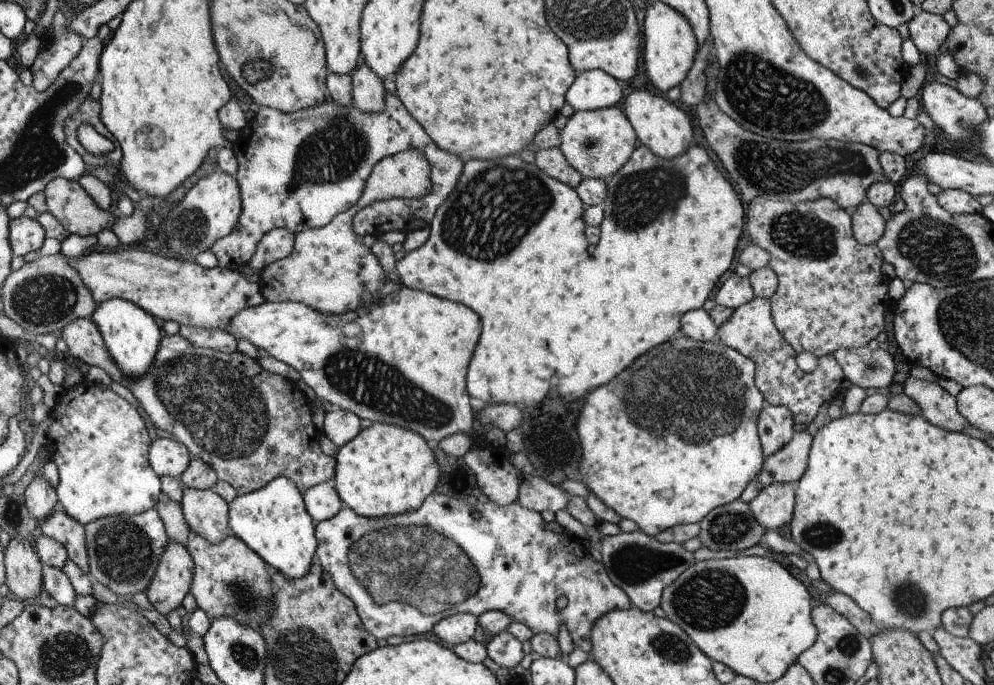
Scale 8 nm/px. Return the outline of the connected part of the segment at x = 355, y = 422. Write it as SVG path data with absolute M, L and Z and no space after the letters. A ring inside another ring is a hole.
M335 408L325 416L323 433L338 447L353 440L362 430L361 419L352 412Z

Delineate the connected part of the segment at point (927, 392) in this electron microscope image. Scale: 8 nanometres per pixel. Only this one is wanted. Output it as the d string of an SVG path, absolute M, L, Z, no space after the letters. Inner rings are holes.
M910 376L903 387L903 394L910 396L920 406L923 418L933 426L952 432L963 432L970 426L970 422L957 410L955 397L943 390L938 383Z

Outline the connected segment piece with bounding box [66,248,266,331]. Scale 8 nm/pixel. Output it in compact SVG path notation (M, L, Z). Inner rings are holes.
M138 248L89 251L80 258L69 258L68 264L82 276L90 288L96 305L122 298L142 307L154 318L172 320L187 325L212 330L228 328L230 320L244 308L260 306L266 300L256 282L247 280L237 269L204 269L188 257L166 257Z

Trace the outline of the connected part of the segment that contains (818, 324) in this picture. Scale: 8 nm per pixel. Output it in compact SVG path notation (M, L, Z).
M765 196L756 198L756 202L752 202L748 206L748 222L747 230L752 243L761 247L770 254L770 263L768 267L777 275L778 287L774 295L769 299L771 304L771 314L774 325L778 328L778 332L792 349L798 354L801 352L810 352L816 358L820 359L825 355L832 355L834 350L838 348L857 348L868 347L871 340L876 339L880 332L885 330L886 326L886 304L890 302L888 279L882 274L881 266L884 264L884 258L880 248L876 243L870 245L859 244L853 236L851 217L840 208L836 202L832 202L830 198L818 198L814 202L800 202L792 204L792 202L780 202L779 199L767 199Z

